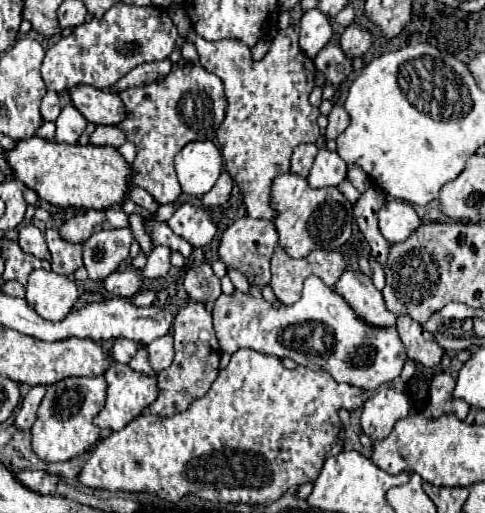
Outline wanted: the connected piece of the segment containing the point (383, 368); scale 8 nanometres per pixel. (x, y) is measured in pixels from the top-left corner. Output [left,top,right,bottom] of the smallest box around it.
[213,275,407,393]

